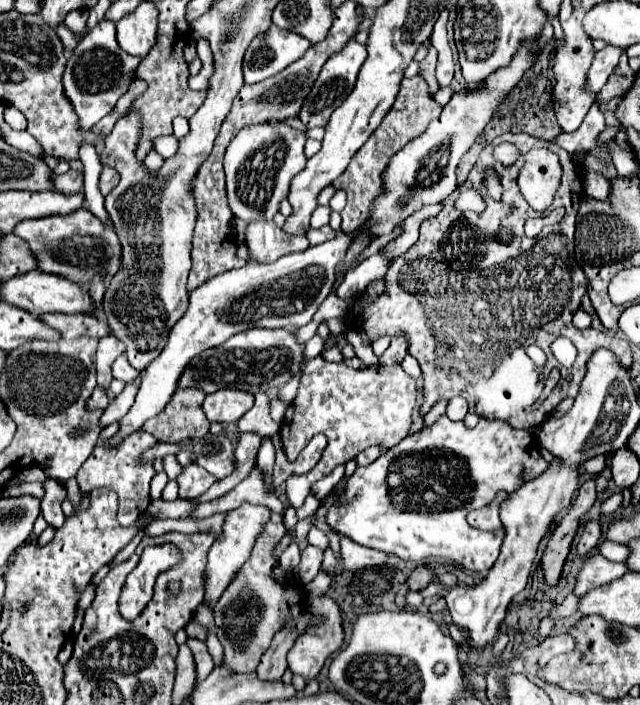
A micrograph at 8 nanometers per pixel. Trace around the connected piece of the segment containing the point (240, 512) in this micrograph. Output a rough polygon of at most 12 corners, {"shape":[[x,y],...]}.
{"shape":[[269,509],[227,513],[209,549],[203,605],[209,609],[251,555]]}

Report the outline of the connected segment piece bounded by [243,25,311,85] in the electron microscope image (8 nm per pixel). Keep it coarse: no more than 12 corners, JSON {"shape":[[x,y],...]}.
{"shape":[[273,25],[245,53],[245,83],[281,73],[311,43]]}

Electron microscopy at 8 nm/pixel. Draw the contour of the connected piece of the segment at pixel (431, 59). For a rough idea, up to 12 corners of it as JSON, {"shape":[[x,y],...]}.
{"shape":[[429,47],[427,57],[421,61],[421,71],[429,83],[431,95],[439,89],[435,79],[437,51]]}

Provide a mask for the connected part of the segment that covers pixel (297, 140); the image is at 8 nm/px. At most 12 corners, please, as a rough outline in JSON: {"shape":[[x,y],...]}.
{"shape":[[245,125],[225,153],[235,217],[273,219],[305,133]]}

